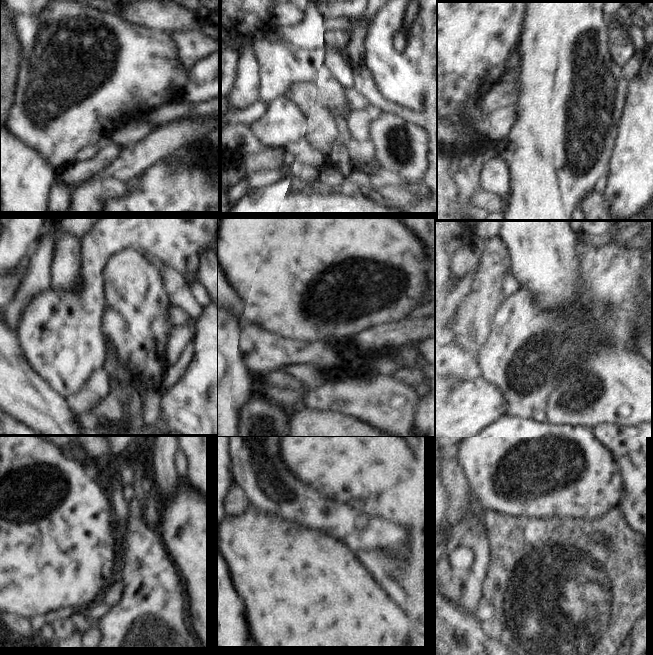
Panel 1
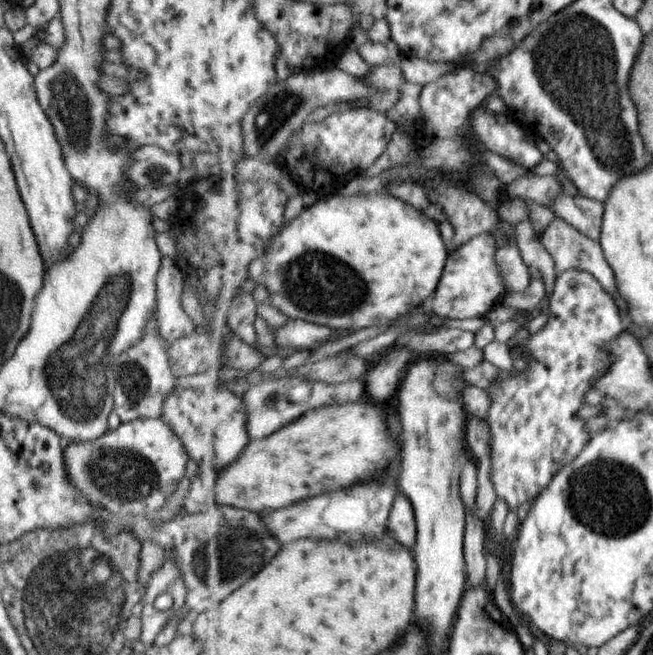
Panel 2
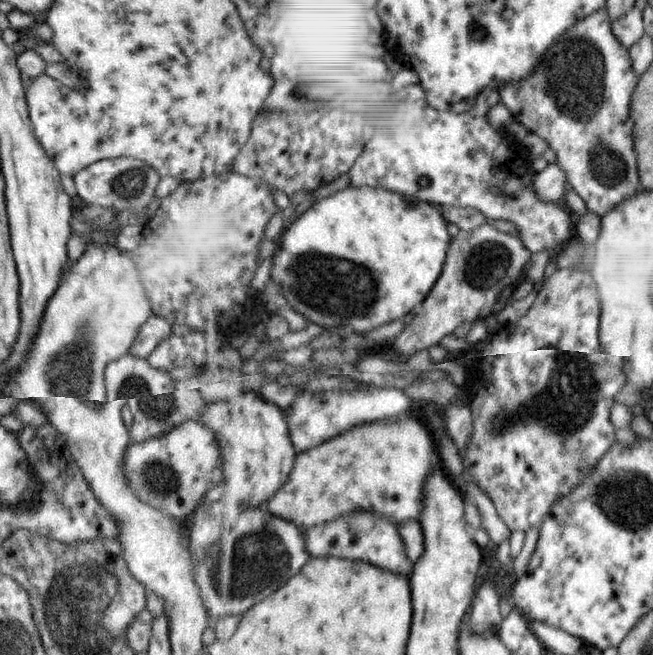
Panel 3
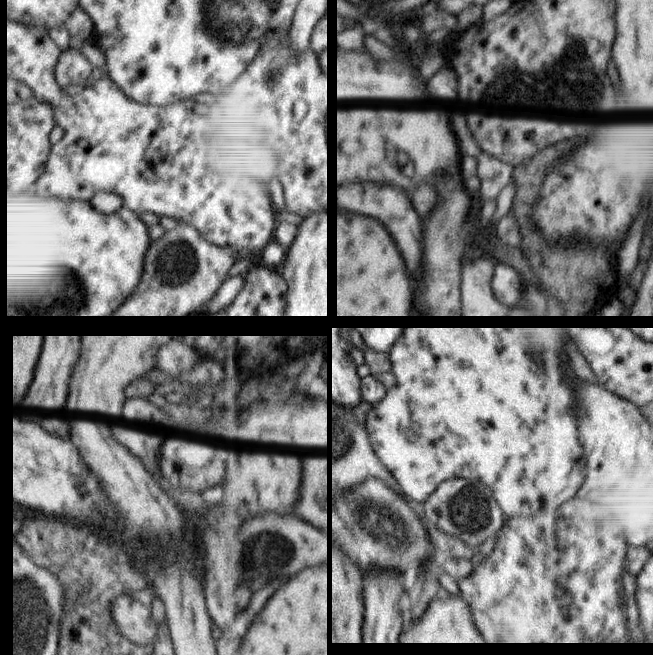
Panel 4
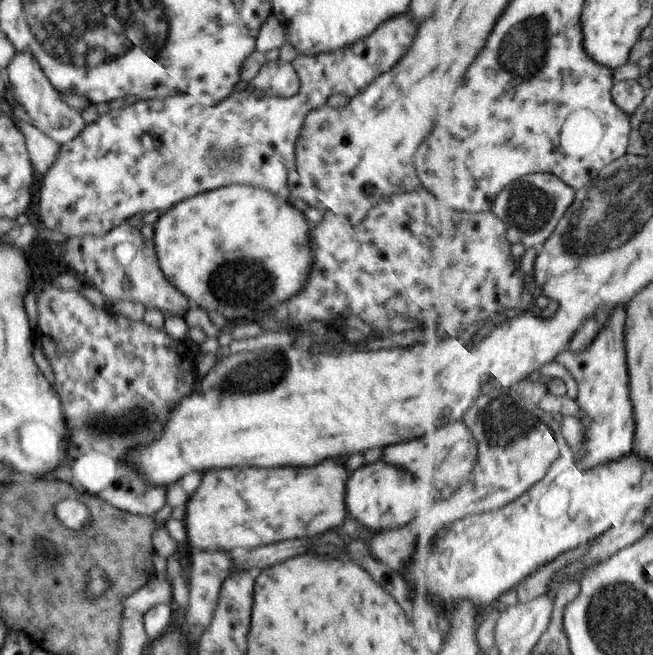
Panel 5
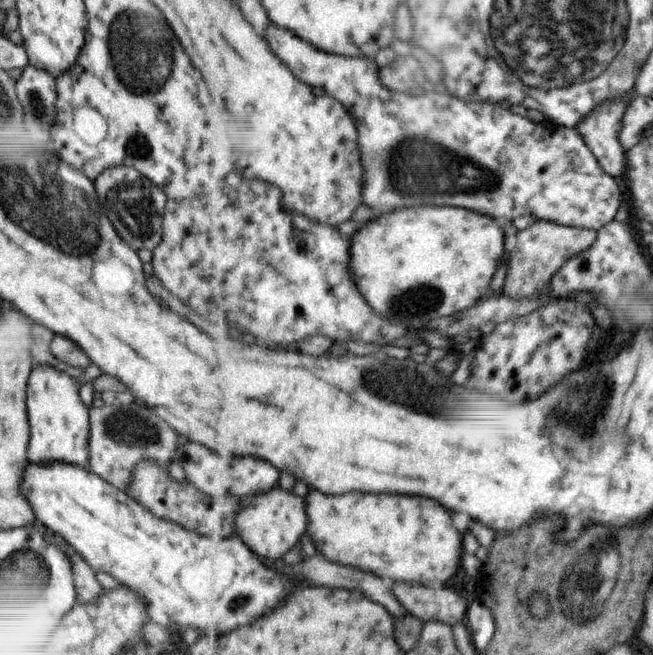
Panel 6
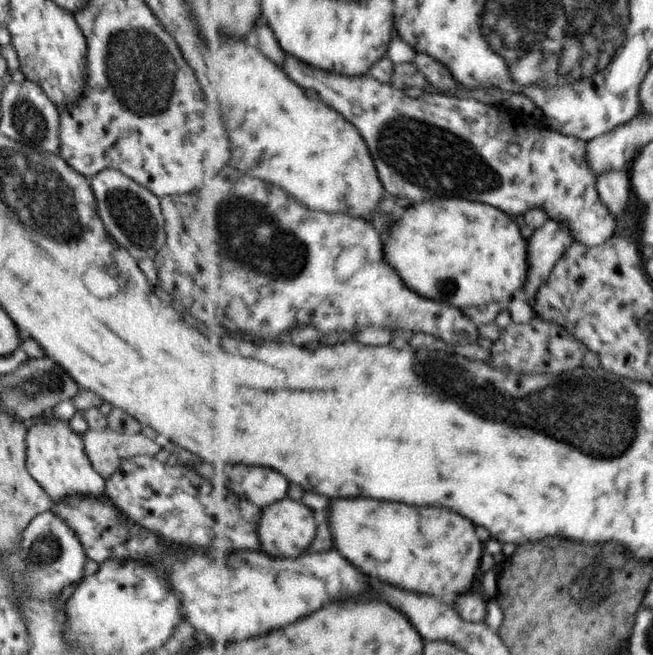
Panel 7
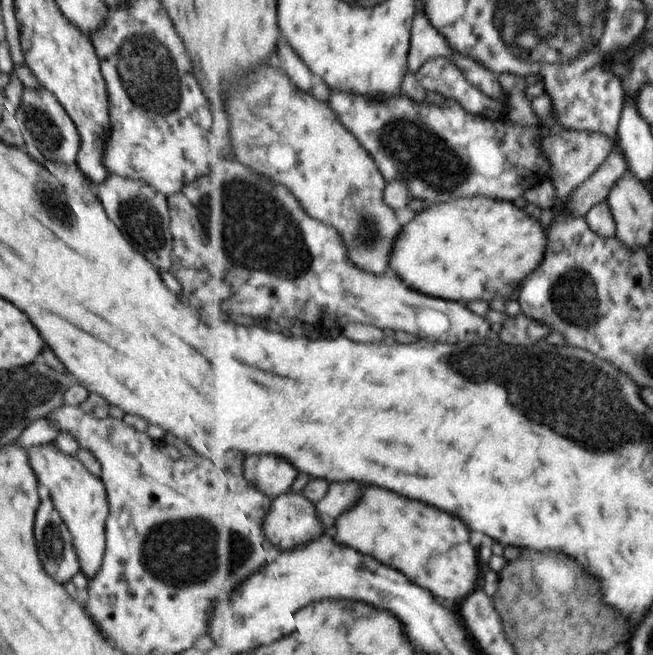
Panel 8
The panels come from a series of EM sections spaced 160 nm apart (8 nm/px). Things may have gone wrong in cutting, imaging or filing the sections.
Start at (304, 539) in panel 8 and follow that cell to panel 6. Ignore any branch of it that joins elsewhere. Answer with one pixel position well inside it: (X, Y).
(273, 523)

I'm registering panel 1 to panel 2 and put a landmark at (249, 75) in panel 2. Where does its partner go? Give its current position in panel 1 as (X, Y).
(399, 95)

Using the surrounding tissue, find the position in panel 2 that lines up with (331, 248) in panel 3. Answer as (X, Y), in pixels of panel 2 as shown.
(345, 257)

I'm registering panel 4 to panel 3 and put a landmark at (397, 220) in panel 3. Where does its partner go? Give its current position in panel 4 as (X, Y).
(86, 221)

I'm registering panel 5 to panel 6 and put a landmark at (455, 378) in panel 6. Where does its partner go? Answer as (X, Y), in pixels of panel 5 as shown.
(177, 370)

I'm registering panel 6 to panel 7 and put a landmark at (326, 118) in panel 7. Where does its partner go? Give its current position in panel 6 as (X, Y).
(332, 118)

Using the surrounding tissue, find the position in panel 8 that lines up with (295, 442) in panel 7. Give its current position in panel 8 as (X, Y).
(292, 428)

